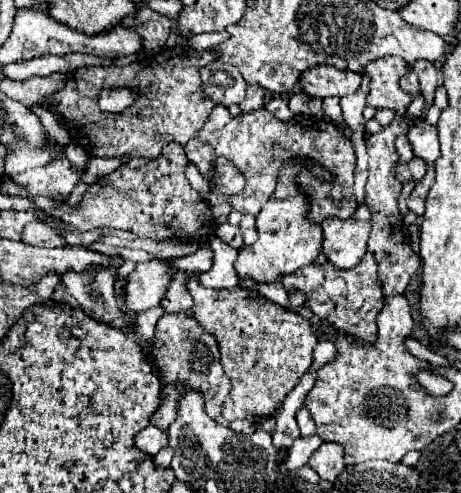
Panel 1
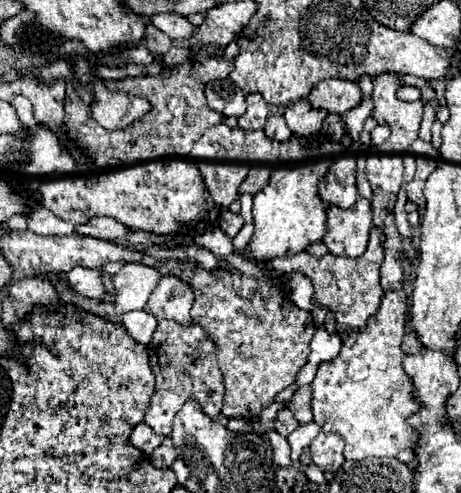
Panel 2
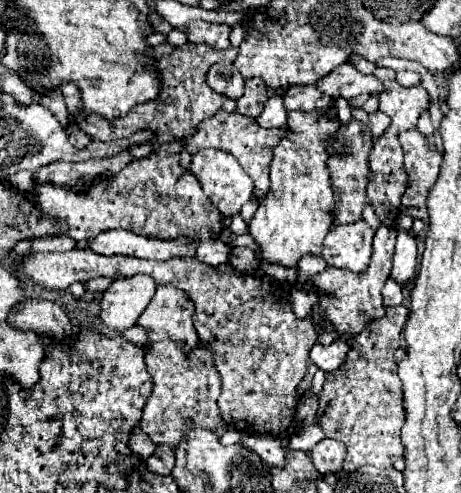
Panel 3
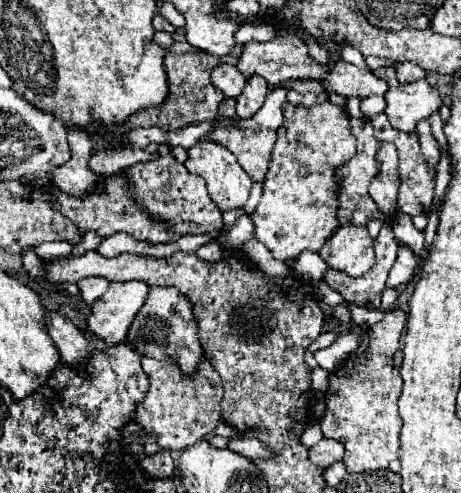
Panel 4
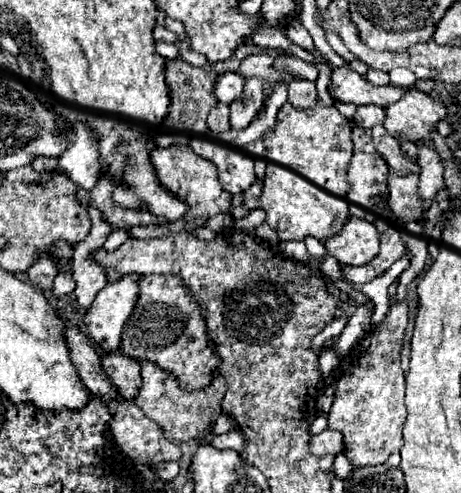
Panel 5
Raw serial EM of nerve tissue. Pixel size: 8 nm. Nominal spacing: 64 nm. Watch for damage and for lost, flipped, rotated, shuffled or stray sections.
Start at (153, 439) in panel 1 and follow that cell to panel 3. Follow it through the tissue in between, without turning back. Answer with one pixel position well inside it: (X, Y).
(142, 446)

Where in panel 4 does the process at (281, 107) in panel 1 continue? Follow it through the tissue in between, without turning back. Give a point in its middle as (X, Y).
(271, 117)

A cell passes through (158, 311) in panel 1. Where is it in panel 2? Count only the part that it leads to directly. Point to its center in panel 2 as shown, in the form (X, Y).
(142, 324)

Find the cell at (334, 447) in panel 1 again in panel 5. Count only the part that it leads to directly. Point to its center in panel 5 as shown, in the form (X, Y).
(328, 442)

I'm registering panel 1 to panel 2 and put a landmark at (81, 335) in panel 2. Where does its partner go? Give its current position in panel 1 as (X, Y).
(81, 343)

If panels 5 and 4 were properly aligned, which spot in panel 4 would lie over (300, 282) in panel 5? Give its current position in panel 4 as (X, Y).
(295, 293)

